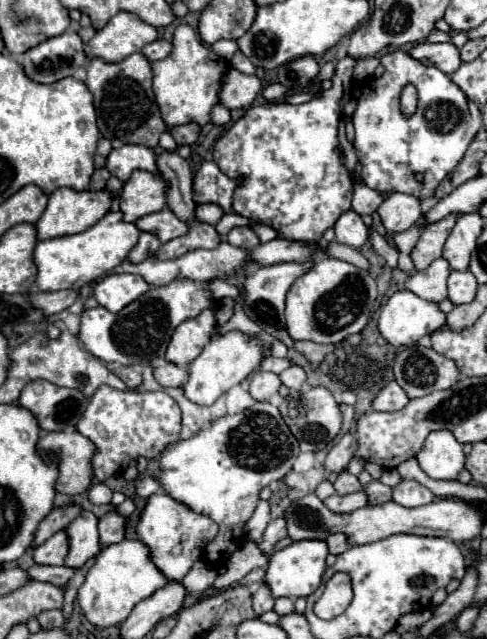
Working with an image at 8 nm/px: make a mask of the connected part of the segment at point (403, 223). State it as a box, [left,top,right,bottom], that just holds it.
[377,193,421,235]

